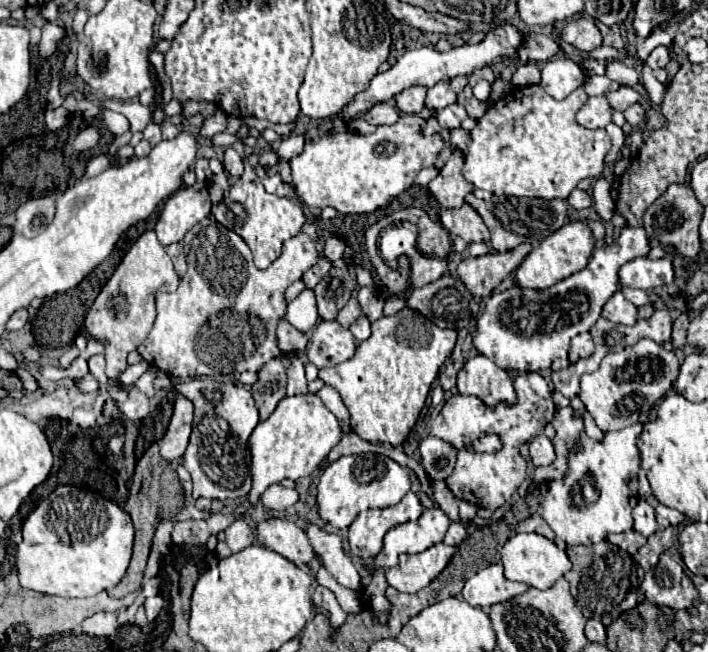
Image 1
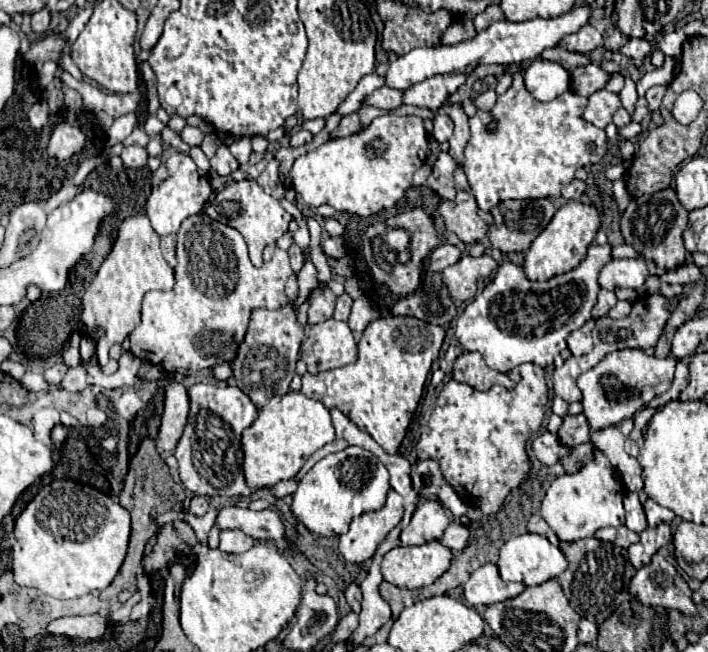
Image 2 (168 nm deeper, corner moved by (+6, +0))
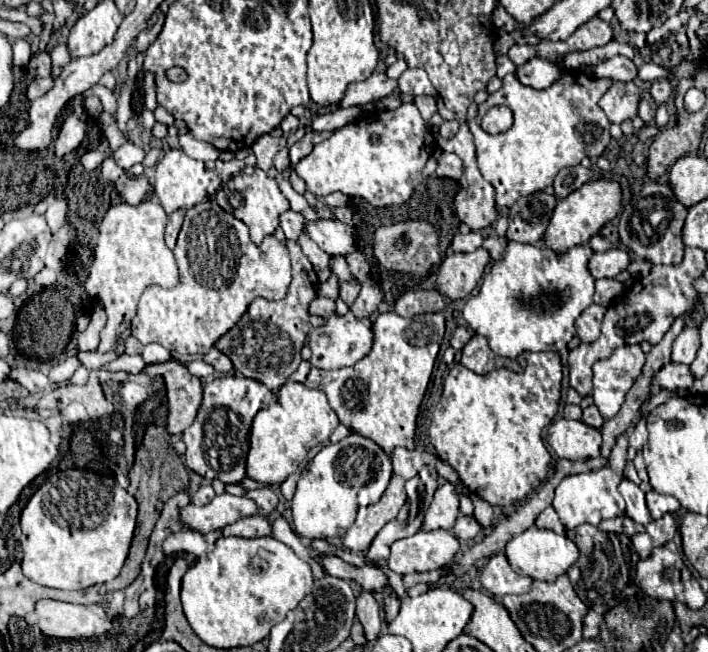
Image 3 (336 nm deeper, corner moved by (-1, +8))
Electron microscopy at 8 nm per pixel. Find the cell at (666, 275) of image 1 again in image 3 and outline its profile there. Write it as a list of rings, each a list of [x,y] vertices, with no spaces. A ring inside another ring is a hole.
[[[611,249],[605,253],[595,253],[589,261],[589,271],[595,279],[613,279],[617,277],[621,271],[627,271],[631,265],[631,259],[627,255],[627,251],[623,249]]]

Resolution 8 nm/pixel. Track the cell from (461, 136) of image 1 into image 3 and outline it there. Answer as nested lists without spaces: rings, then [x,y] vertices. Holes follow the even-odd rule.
[[[537,191],[533,195],[519,199],[509,209],[507,239],[531,245],[541,241],[555,205],[557,205],[555,195],[547,191]]]

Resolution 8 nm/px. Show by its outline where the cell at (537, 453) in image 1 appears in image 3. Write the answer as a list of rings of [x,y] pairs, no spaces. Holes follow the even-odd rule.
[[[561,417],[549,425],[547,443],[555,451],[557,457],[583,461],[587,457],[599,455],[601,433],[599,429],[587,427],[581,421],[571,421],[571,419]]]

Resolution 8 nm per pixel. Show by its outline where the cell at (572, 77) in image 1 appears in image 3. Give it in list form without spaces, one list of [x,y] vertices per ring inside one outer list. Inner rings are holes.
[[[533,57],[525,65],[517,67],[517,79],[533,89],[547,89],[551,83],[557,83],[565,75],[565,69],[559,63],[553,63],[543,57]]]

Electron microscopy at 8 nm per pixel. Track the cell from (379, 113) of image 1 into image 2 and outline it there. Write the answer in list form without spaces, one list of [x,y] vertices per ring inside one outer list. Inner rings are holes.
[[[350,113],[350,115],[342,117],[340,125],[330,133],[330,139],[340,139],[340,137],[348,137],[348,135],[358,133],[358,125],[360,125],[358,115],[356,113]]]

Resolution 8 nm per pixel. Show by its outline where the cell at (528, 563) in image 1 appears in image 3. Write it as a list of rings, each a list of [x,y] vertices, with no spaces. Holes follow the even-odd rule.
[[[533,525],[527,531],[523,531],[521,535],[515,535],[507,543],[505,555],[507,555],[509,565],[513,567],[515,573],[529,575],[531,579],[539,579],[539,581],[555,581],[559,575],[563,575],[577,561],[579,549],[569,537],[557,535],[555,531],[539,529]]]

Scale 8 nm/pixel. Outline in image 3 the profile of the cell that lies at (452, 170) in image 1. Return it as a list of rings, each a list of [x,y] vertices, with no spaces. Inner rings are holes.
[[[443,151],[439,157],[437,157],[437,175],[439,177],[449,177],[449,179],[455,179],[459,181],[461,175],[463,175],[463,163],[461,159],[455,155],[455,153],[447,153]]]

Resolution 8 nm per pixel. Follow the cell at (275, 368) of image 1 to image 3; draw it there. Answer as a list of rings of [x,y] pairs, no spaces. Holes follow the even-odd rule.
[[[285,241],[285,243],[289,247],[291,265],[293,265],[293,281],[289,285],[285,299],[281,301],[255,299],[249,305],[247,313],[241,317],[241,321],[235,325],[235,329],[231,329],[215,343],[215,347],[231,359],[237,371],[241,371],[249,379],[261,381],[271,391],[277,391],[297,371],[301,363],[299,351],[311,327],[307,309],[309,309],[309,303],[315,299],[317,295],[315,287],[319,285],[317,273],[311,261],[303,255],[299,243],[293,243],[293,241]],[[313,273],[315,273],[315,281],[313,281]]]

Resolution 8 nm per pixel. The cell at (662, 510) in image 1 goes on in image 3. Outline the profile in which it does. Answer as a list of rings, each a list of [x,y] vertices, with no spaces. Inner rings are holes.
[[[649,491],[647,493],[647,507],[649,507],[653,519],[661,519],[665,513],[675,513],[681,505],[675,497],[661,495],[657,491]]]

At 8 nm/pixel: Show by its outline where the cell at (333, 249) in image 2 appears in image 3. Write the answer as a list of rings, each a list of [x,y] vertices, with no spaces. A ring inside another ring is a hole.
[[[319,219],[305,223],[311,239],[329,255],[347,255],[355,251],[355,229],[337,219]]]

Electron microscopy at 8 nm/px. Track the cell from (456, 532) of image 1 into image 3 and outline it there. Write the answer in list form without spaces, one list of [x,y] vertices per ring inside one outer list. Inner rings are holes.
[[[459,515],[457,521],[455,521],[455,527],[453,527],[455,537],[465,539],[465,541],[471,541],[479,531],[481,531],[481,525],[477,523],[477,519],[475,517],[465,517],[465,515]]]

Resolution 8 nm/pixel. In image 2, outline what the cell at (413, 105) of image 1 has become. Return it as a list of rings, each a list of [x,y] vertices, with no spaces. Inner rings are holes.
[[[380,87],[376,89],[374,93],[366,95],[364,99],[366,105],[372,105],[372,107],[380,107],[380,109],[396,109],[402,105],[402,91],[396,91],[392,87]]]

